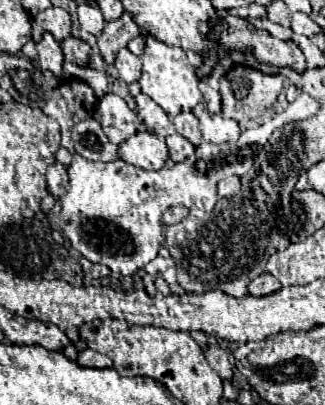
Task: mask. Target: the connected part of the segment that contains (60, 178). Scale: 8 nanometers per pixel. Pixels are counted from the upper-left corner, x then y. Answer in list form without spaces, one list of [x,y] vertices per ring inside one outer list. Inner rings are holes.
[[[60,162],[52,164],[52,166],[48,168],[48,172],[46,172],[46,184],[48,184],[48,192],[50,192],[56,200],[64,194],[66,182],[68,182],[66,168],[64,168]]]

